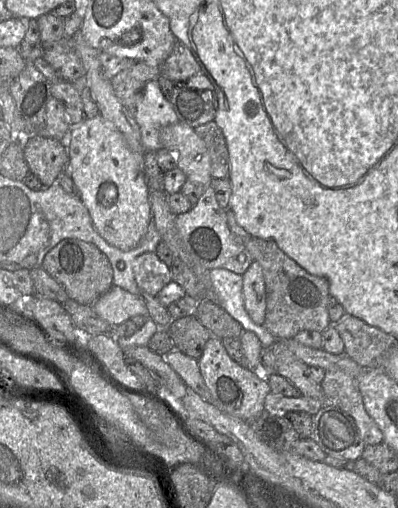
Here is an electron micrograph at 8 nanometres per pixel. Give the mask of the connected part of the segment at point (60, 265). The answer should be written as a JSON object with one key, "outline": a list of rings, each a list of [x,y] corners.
{"outline":[[[66,238],[50,249],[43,258],[42,268],[61,284],[69,299],[81,305],[92,305],[113,286],[113,270],[106,257],[93,243]]]}

